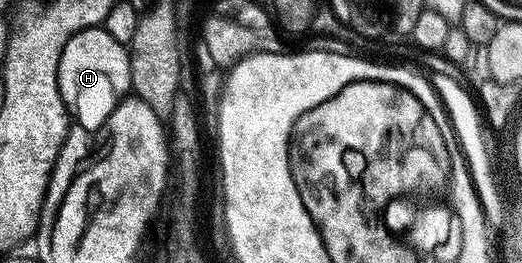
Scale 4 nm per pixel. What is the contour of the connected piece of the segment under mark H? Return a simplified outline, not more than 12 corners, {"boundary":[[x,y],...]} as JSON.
{"boundary":[[105,26],[78,31],[58,88],[81,130],[103,130],[131,90],[130,52]]}

